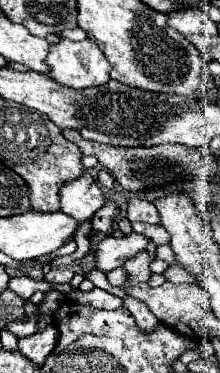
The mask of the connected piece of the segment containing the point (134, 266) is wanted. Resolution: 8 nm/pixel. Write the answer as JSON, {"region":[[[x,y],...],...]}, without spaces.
{"region":[[[141,251],[139,255],[131,257],[123,269],[127,273],[127,285],[135,285],[135,283],[145,283],[151,277],[151,269],[149,269],[151,257],[147,255],[147,251]]]}

